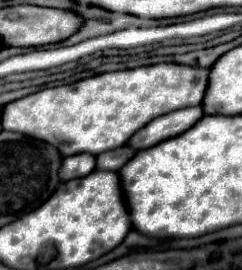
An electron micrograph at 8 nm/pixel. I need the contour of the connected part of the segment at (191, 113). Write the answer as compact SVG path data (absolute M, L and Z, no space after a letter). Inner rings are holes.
M190 106L184 110L176 110L170 114L164 114L156 120L152 120L148 126L144 126L142 130L138 130L132 138L130 138L130 146L136 150L154 146L166 138L174 138L178 134L182 134L184 130L192 128L200 118L204 116L202 106Z

